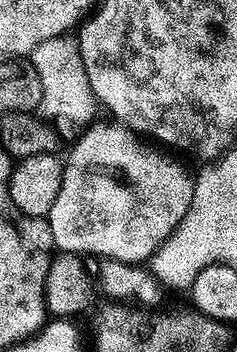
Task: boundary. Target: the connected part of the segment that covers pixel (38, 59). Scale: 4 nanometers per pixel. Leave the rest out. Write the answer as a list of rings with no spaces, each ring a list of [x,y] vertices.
[[[71,34],[42,41],[42,45],[32,50],[30,61],[38,73],[38,81],[42,81],[42,97],[38,111],[45,120],[70,119],[74,123],[80,123],[79,125],[87,125],[97,118],[96,94],[90,89],[90,81],[82,65],[79,42]]]

